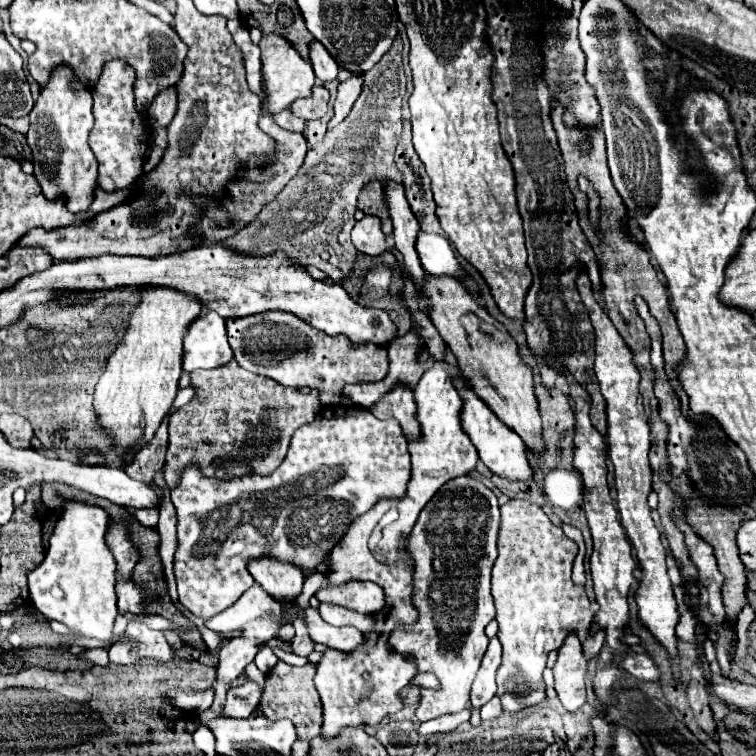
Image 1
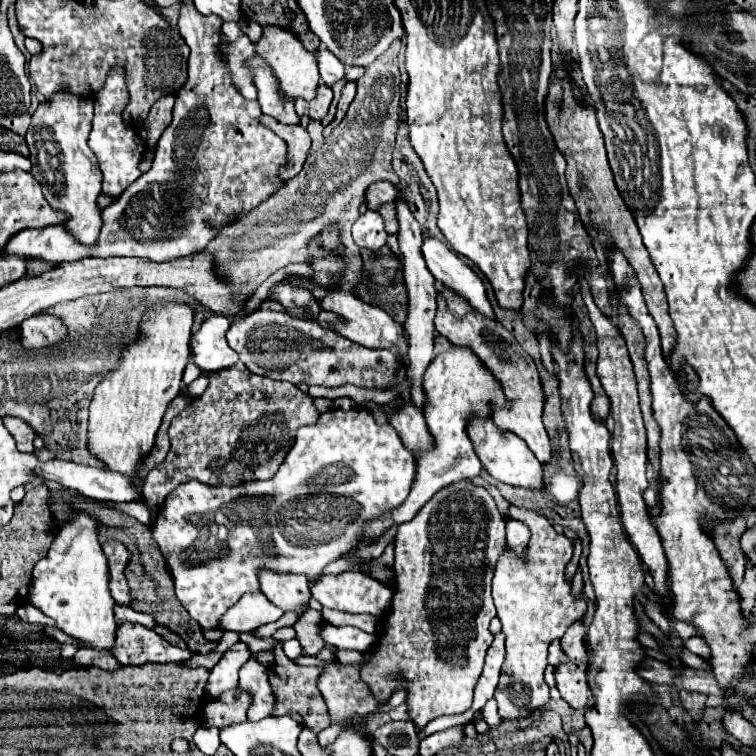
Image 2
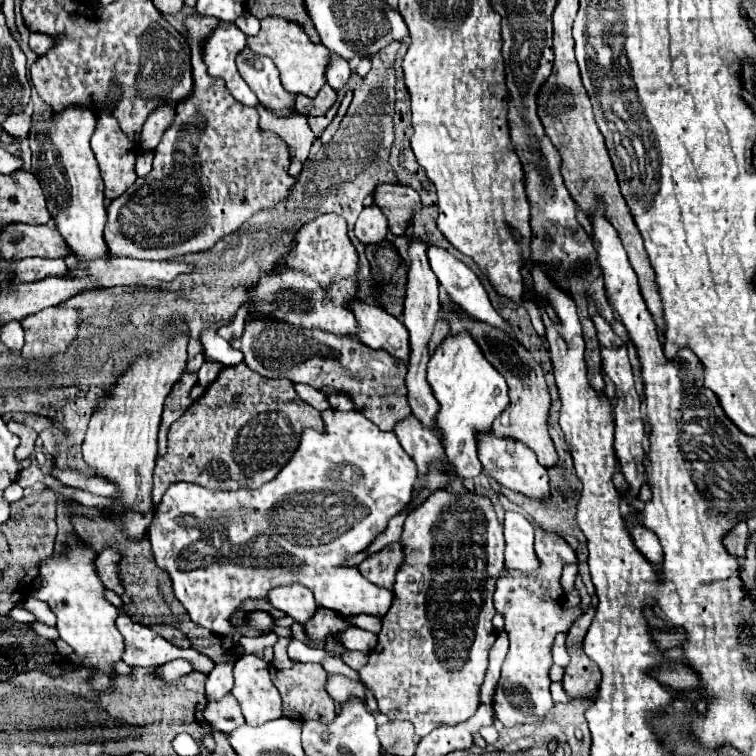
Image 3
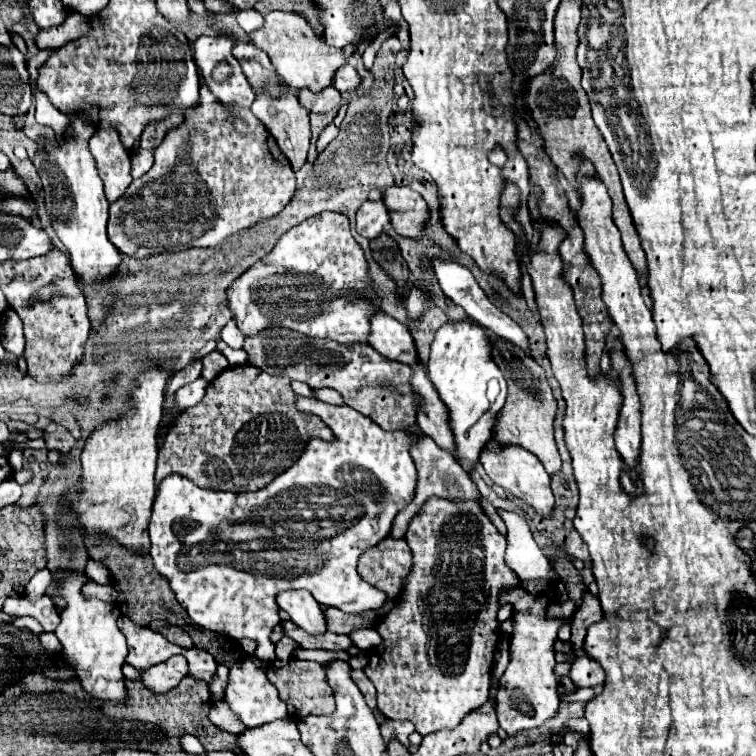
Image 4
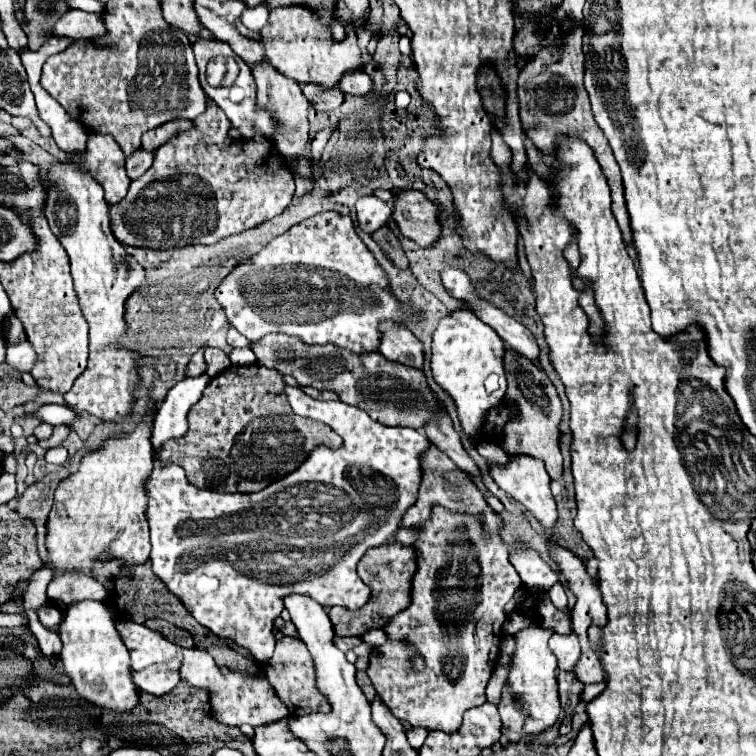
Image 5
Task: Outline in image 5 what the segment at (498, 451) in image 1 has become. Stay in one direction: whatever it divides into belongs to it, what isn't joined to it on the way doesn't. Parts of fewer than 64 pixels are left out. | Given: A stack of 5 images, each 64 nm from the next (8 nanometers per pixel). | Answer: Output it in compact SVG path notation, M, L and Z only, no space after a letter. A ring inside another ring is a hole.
M510 456L508 464L486 464L488 472L492 476L492 480L504 490L508 492L514 500L518 500L520 504L524 504L538 520L540 524L550 532L556 524L556 502L552 498L550 492L550 476L544 468L542 460L532 460L530 456Z

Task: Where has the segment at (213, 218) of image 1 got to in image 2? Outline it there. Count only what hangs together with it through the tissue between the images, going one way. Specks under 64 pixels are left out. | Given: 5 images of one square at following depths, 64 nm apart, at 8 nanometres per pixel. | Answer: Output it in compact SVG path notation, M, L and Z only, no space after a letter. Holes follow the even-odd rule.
M262 116L260 124L276 132L276 136L280 136L288 144L288 164L284 164L284 168L280 170L280 176L284 176L284 182L288 182L304 166L310 150L310 136L302 126L286 126L276 122L272 116Z

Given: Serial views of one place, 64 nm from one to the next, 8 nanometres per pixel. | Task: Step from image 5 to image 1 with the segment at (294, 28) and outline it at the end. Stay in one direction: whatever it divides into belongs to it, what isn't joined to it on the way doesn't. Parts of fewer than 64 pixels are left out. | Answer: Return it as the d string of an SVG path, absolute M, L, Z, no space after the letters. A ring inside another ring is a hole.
M278 34L262 36L258 44L262 52L262 110L266 114L278 114L298 98L308 98L316 82L312 64L302 60L288 40Z

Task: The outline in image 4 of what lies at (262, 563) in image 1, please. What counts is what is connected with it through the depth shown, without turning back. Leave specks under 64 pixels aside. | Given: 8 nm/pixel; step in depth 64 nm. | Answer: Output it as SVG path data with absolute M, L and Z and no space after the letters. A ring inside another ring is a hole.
M284 590L276 596L278 606L288 612L290 620L310 634L324 634L326 620L320 604L310 592L304 590Z

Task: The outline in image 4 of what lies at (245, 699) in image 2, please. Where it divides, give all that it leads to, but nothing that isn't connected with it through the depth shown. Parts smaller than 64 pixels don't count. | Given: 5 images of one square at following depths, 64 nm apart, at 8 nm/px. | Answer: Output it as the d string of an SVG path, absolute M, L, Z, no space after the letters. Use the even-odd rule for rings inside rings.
M224 700L212 702L208 718L212 720L214 726L218 726L224 732L232 732L232 734L240 734L240 730L244 732L246 726L240 724L240 720L236 720L236 714L230 709L228 703Z

